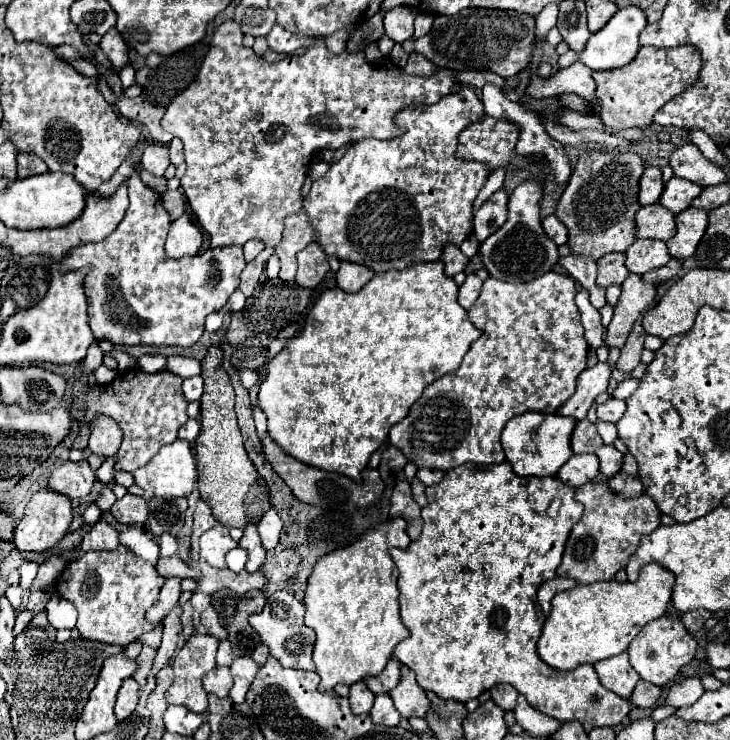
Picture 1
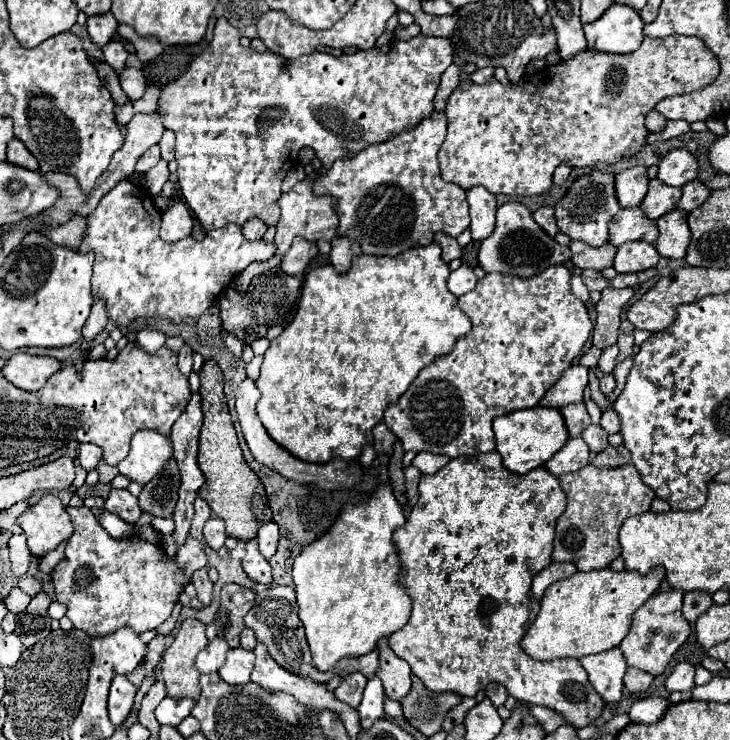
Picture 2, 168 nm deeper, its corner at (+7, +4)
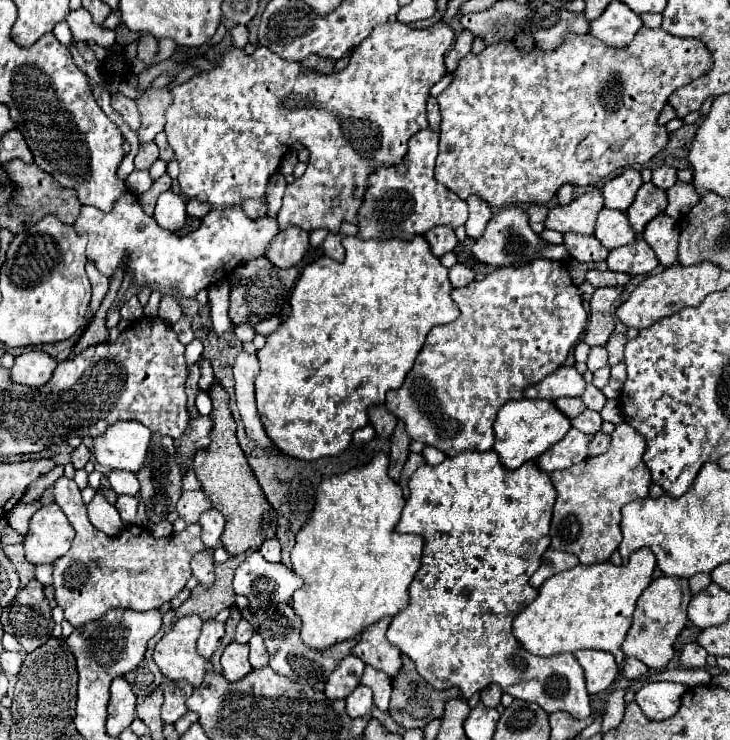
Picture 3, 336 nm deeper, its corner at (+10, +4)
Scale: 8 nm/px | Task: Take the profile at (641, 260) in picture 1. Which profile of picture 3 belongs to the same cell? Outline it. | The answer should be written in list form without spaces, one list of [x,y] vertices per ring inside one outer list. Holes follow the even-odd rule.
[[[635,239],[633,243],[621,249],[613,249],[607,257],[607,265],[609,271],[621,271],[627,275],[647,275],[659,265],[659,261],[653,249],[643,239]]]

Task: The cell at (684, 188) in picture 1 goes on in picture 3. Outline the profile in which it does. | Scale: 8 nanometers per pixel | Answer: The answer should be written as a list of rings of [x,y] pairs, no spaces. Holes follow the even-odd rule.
[[[643,183],[637,191],[637,197],[635,197],[633,205],[627,209],[627,217],[629,217],[629,223],[631,223],[633,231],[637,235],[641,235],[645,225],[653,217],[663,213],[665,207],[667,207],[667,193],[657,189],[653,183]]]

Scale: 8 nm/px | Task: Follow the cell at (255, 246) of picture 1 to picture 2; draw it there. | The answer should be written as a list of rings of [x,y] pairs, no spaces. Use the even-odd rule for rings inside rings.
[[[250,219],[250,221],[242,227],[242,231],[244,231],[246,241],[260,241],[262,235],[266,233],[266,225],[264,225],[262,221],[258,221],[258,219]]]

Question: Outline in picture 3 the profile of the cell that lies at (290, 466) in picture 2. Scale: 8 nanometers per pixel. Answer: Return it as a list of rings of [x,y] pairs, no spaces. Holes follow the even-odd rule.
[[[241,351],[233,365],[233,377],[235,377],[235,397],[237,407],[241,413],[241,419],[245,423],[247,435],[261,447],[269,447],[271,441],[263,429],[263,423],[259,419],[257,407],[255,407],[255,375],[259,373],[259,361],[257,355],[249,355]]]

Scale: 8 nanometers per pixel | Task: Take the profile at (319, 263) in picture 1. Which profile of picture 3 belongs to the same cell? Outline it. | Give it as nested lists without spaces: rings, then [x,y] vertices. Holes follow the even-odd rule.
[[[289,225],[289,229],[283,229],[277,233],[277,237],[273,237],[265,257],[279,269],[287,269],[297,265],[307,249],[309,249],[309,233],[297,229],[295,225]]]

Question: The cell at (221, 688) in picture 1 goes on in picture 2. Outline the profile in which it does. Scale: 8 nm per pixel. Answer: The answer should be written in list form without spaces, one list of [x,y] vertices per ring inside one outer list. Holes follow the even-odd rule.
[[[216,637],[212,643],[208,643],[202,653],[196,657],[196,669],[200,673],[216,673],[224,661],[226,661],[226,653],[228,653],[228,643],[220,637]]]

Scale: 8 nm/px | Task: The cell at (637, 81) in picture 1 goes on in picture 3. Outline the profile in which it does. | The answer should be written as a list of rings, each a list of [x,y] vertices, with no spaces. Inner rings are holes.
[[[641,27],[637,31],[635,39],[629,45],[625,45],[623,49],[613,49],[611,45],[605,45],[601,39],[597,39],[589,33],[587,35],[569,33],[569,37],[565,37],[565,41],[549,53],[545,53],[543,49],[537,49],[537,45],[533,45],[533,49],[529,49],[529,51],[521,51],[521,49],[517,49],[515,41],[489,45],[479,55],[467,53],[459,61],[459,67],[453,73],[453,81],[449,83],[449,87],[437,97],[439,109],[441,109],[441,139],[439,139],[439,155],[437,155],[437,165],[435,165],[435,179],[463,199],[467,199],[473,193],[481,195],[491,207],[511,207],[511,205],[519,205],[519,203],[547,203],[557,193],[557,189],[565,183],[581,185],[581,187],[597,185],[601,179],[611,175],[615,169],[629,167],[635,163],[647,163],[661,149],[665,149],[665,145],[669,141],[669,133],[667,133],[667,129],[663,129],[657,123],[657,117],[659,117],[663,105],[667,103],[667,99],[673,91],[691,83],[693,79],[703,75],[709,67],[711,67],[711,55],[709,55],[707,47],[701,45],[701,41],[669,35],[661,27],[659,29]]]

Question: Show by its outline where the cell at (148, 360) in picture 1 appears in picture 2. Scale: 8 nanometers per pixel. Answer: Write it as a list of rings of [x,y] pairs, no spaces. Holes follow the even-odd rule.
[[[144,329],[136,335],[136,343],[150,355],[154,355],[164,345],[164,341],[166,341],[166,337],[156,329]]]

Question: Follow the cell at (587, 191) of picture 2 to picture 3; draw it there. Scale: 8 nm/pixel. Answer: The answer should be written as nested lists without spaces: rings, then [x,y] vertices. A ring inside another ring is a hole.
[[[591,189],[589,193],[581,195],[569,205],[557,205],[555,209],[549,209],[545,227],[555,229],[559,233],[573,231],[581,235],[593,235],[595,219],[601,209],[603,209],[603,195],[599,189]]]

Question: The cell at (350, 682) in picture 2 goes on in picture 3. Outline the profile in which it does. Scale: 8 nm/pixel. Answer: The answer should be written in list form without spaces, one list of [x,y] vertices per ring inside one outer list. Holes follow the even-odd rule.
[[[355,655],[341,659],[337,669],[327,679],[325,695],[329,699],[345,699],[359,685],[363,669],[365,669],[365,663]]]

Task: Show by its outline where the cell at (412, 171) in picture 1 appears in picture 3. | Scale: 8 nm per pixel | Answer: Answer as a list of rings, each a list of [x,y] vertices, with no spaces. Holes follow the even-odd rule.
[[[431,129],[419,131],[409,141],[409,151],[399,165],[381,167],[369,177],[369,189],[359,209],[359,235],[361,239],[405,239],[411,241],[415,235],[425,235],[437,225],[459,227],[467,221],[467,203],[437,183],[433,177],[437,157],[439,135]]]

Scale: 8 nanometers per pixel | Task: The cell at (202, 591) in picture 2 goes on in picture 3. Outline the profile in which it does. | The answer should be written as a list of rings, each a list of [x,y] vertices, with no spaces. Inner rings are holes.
[[[205,549],[203,553],[197,553],[197,557],[193,557],[193,561],[191,561],[193,575],[205,587],[211,587],[211,583],[215,579],[213,565],[215,565],[215,561],[213,561],[213,551],[211,549]]]

